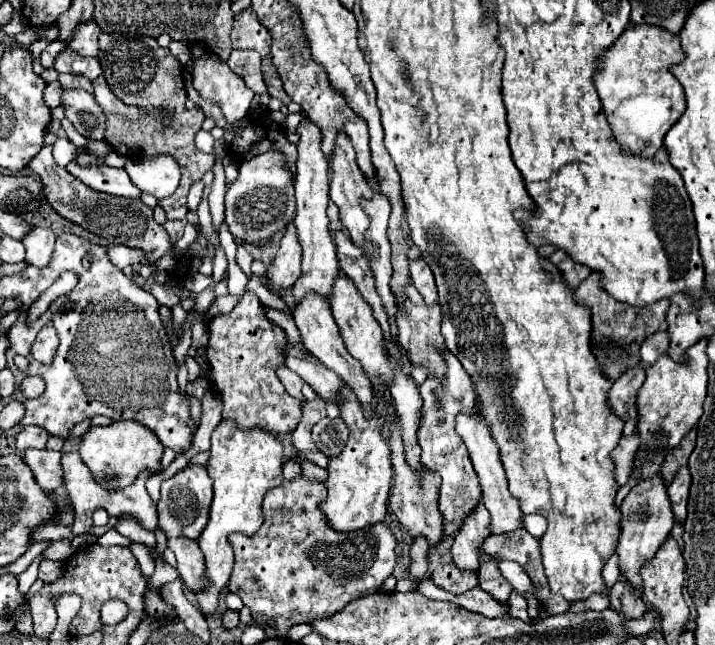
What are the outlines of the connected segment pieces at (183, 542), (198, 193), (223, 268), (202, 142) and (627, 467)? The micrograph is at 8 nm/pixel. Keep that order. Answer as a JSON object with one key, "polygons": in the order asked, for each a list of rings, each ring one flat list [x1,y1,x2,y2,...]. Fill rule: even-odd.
{"polygons":[[[171,537,167,539,167,547,175,553,177,559,177,571,183,577,187,589,195,591,203,585,203,573,205,573,205,559,197,545,197,541,191,541,187,537]],[[197,181,189,191,189,211,197,211,197,205,199,205,201,197,203,197,203,183]],[[219,245,215,250,214,265,213,265,213,285,221,281,223,274,227,271,228,262,224,249]],[[201,129,201,131,195,135,195,143,197,143,197,147,199,147,201,151,212,154,216,159,216,154,214,153,215,139,213,139,211,133,207,133,207,131]],[[639,435,633,437,623,437,619,445,611,451,611,459,615,463,615,481,617,485,625,485,627,477,631,475,631,465,635,457,635,449,639,447]]]}

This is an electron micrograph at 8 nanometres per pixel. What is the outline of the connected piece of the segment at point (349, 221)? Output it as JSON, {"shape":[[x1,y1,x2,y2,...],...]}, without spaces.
{"shape":[[341,133,337,139,335,139,335,149,329,157,329,167,331,167,331,201,339,207,339,213,341,213,341,223,345,225,345,229,349,231,349,237,353,243,357,245,365,245,363,243,363,233,365,229,369,227,369,217,365,215,365,211,361,209,359,201,361,199,369,199,371,197,371,189,367,187,367,183,363,181,363,173,361,169,357,167,357,161,355,161,355,149,351,145,351,141,347,141,347,135]]}

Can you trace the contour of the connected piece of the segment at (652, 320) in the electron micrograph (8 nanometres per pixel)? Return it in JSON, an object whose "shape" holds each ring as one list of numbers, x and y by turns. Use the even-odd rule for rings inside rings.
{"shape":[[593,271,575,291,575,301,581,305,587,305,593,313,593,353,603,367,603,373,611,377,613,381,629,367,637,365,641,361,639,347,645,341,645,337,653,335,655,331,665,331,667,321,665,313,669,309,669,301,661,299,647,307,633,307,621,301,615,301,601,285,601,273]]}

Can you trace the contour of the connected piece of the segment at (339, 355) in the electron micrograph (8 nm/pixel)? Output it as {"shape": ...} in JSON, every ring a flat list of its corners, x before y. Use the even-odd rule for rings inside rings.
{"shape":[[307,293,307,297,303,297,303,301,299,301,299,305,293,307,293,319,301,331,301,337,303,337,303,345,305,349,317,357,323,365,327,365,327,369,335,371,353,391,355,395,359,397,363,409,365,409,365,415,371,415,371,403,373,403,373,391,371,391,371,381,367,381,361,365,357,359,353,359,349,355,349,351,345,349,343,345,343,337,339,333,339,327,335,325,335,319,333,319,333,313,329,309,329,303,323,301,323,297,315,297,313,293]]}

